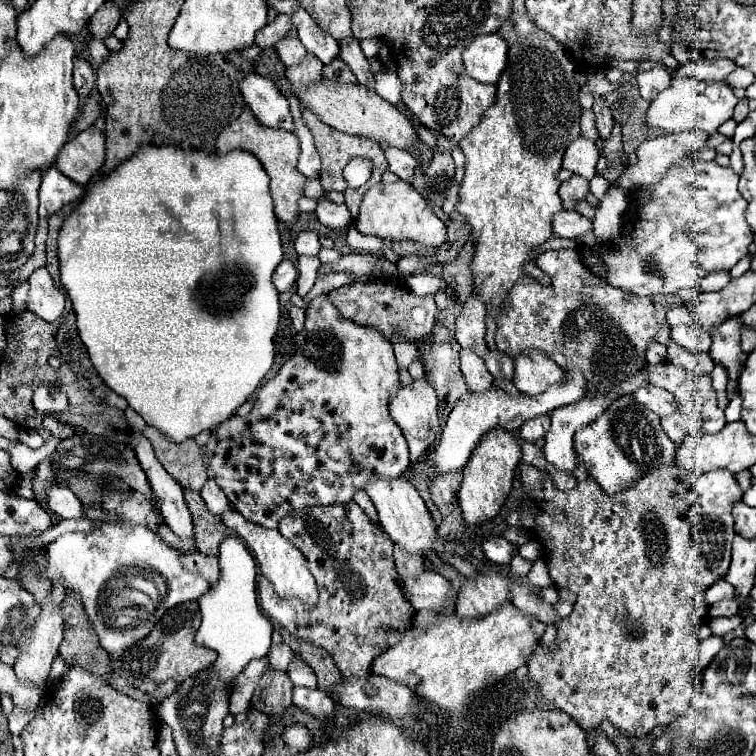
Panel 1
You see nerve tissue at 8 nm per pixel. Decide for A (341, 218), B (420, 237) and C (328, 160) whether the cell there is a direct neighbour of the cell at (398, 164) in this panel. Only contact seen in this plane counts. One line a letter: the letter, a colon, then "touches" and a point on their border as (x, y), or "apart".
A: apart
B: touches (404, 180)
C: touches (386, 158)

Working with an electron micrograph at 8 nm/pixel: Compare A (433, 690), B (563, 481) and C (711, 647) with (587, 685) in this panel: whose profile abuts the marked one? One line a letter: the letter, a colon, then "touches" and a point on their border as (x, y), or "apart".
A: touches (532, 653)
B: touches (559, 488)
C: touches (694, 663)

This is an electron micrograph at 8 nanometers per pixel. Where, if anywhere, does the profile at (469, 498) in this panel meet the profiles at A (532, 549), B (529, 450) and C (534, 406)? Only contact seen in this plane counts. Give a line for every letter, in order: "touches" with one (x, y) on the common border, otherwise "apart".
A: apart
B: touches (520, 448)
C: touches (484, 435)

